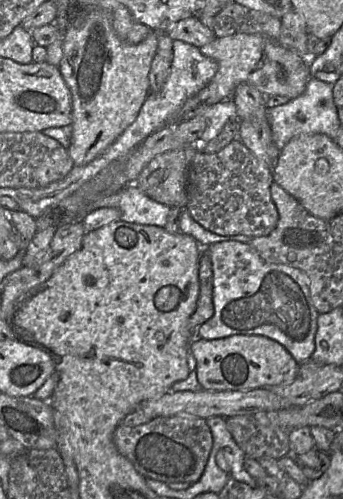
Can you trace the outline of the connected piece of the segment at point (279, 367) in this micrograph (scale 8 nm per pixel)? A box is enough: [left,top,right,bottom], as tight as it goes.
[189,334,299,391]

